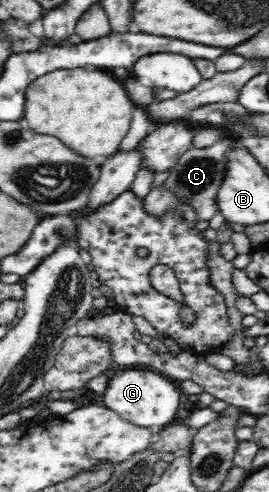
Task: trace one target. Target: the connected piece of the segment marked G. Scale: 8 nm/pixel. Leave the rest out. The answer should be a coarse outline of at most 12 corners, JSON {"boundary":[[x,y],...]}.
{"boundary":[[152,370],[111,374],[102,399],[156,432],[178,419],[180,390]]}

